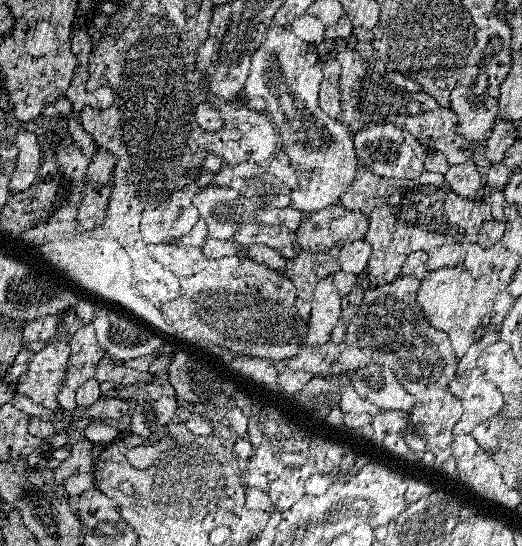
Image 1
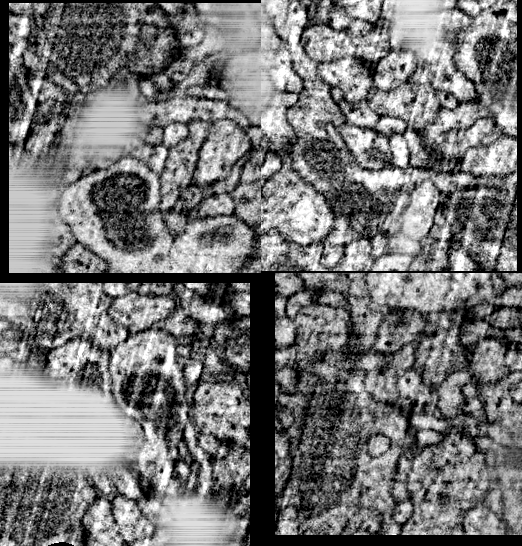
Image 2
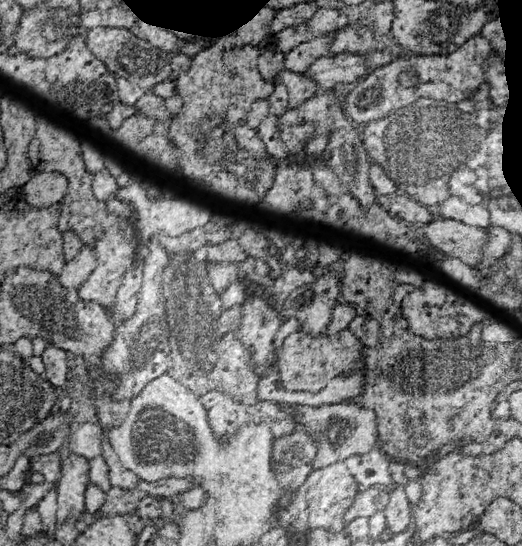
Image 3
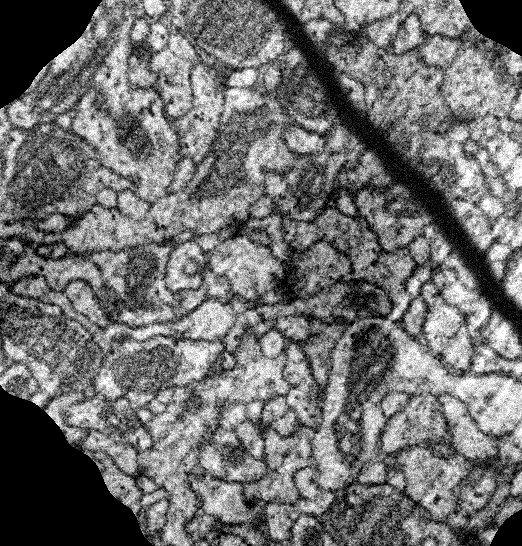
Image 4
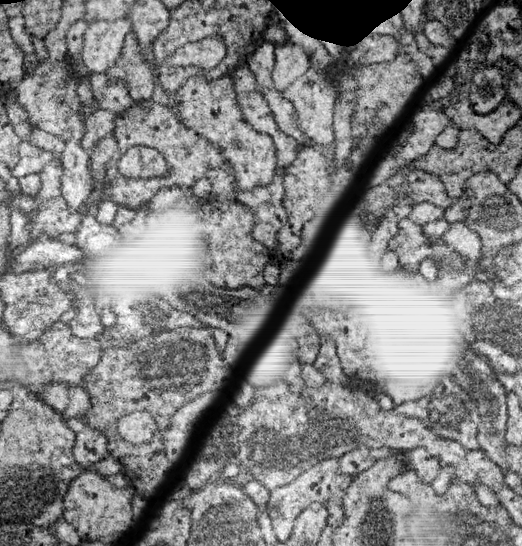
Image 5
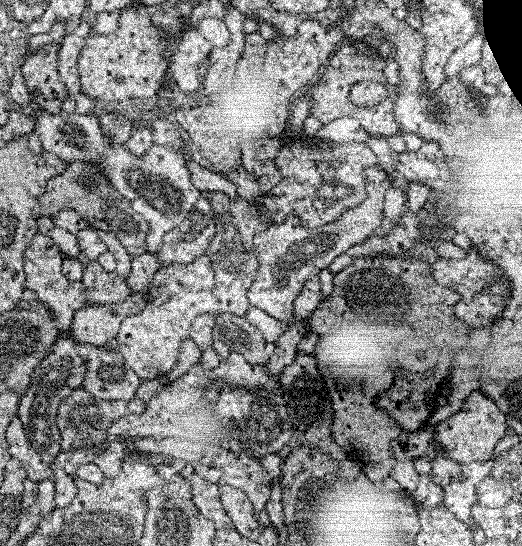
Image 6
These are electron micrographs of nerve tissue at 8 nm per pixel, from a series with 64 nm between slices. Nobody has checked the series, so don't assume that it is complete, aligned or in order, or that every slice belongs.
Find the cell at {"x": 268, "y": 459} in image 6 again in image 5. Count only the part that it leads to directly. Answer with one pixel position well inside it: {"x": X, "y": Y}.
{"x": 256, "y": 492}

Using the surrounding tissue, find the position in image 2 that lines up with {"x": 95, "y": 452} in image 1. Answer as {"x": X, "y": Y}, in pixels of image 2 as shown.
{"x": 174, "y": 67}

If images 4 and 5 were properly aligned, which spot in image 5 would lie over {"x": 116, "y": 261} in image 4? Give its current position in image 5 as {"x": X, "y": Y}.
{"x": 467, "y": 432}

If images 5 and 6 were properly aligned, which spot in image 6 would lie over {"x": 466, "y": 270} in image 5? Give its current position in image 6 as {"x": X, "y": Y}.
{"x": 35, "y": 282}

